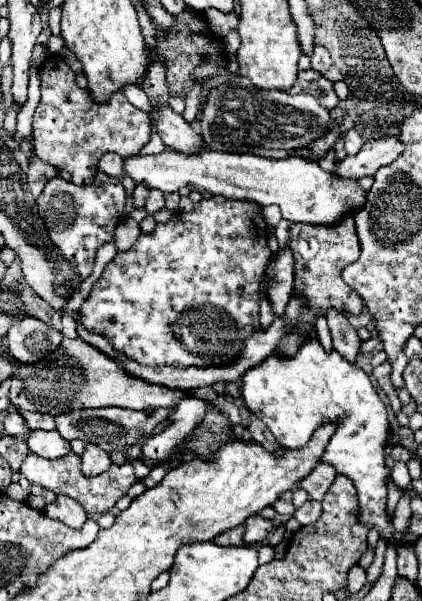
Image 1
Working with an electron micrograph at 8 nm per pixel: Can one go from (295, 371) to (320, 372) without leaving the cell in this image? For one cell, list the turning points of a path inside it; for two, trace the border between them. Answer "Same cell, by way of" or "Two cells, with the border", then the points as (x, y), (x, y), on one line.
Same cell, by way of (308, 369)

